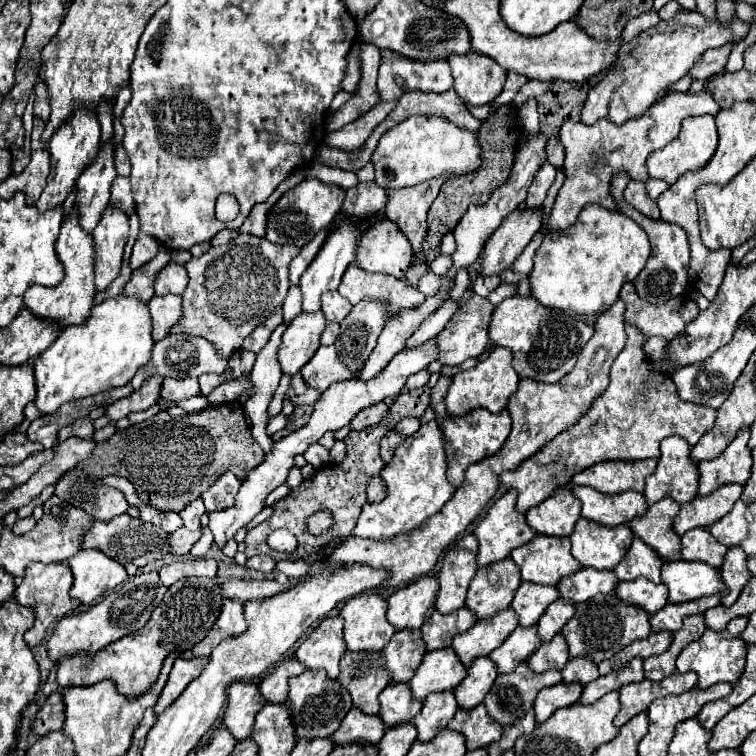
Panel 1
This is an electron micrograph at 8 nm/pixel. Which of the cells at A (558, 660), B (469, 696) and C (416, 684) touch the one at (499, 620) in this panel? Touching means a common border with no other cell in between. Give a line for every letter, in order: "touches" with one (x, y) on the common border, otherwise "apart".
A: apart
B: touches (475, 659)
C: touches (458, 657)

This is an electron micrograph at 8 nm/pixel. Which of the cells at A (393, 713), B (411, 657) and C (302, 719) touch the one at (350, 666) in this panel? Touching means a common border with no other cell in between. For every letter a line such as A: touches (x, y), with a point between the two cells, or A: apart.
A: touches (379, 695)
B: touches (385, 667)
C: touches (345, 690)

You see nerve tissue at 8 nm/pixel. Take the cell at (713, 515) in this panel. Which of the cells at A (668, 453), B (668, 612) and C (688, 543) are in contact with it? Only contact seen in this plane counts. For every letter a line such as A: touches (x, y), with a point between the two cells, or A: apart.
A: touches (689, 500)
B: apart
C: touches (694, 528)

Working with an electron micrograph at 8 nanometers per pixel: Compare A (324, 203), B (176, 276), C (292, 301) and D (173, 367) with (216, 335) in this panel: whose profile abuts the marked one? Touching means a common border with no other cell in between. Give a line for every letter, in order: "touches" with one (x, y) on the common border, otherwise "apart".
A: touches (281, 243)
B: touches (188, 279)
C: touches (286, 295)
D: touches (205, 340)

